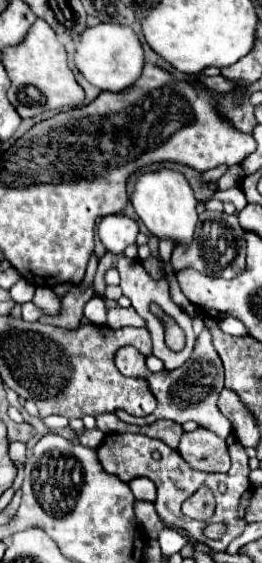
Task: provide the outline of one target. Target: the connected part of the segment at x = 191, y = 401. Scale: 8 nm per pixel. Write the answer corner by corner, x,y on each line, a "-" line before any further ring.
203,328
203,332
197,336
195,348
191,358
175,368
175,370
163,370
163,372
149,372
147,368
143,368
143,360
139,360
139,352
133,346
121,348
115,356
115,364
119,368
121,374
135,374
135,376
145,376
149,382
151,392
157,398
157,408
153,414
143,416
143,418
135,418
135,416
128,415
124,410
118,409
115,414
129,424
151,424
159,418
167,418
179,424
185,424
189,420
195,420
199,426
215,432
221,438
227,438
231,432
231,422
219,412
217,408
217,400
219,394
223,390
223,364
221,358
217,356
213,344
211,344
211,332
209,328

